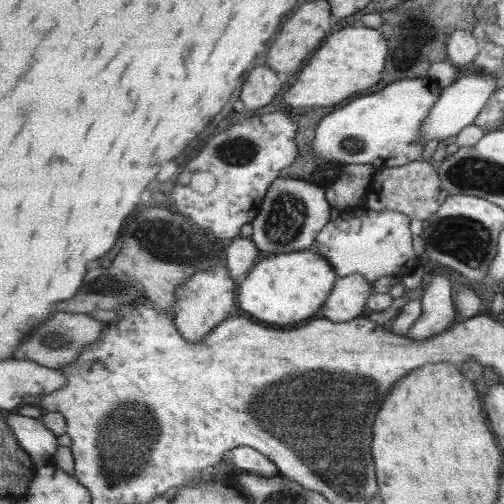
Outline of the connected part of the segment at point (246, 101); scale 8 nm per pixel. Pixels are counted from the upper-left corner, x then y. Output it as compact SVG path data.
M267 66L253 68L249 72L249 78L245 78L245 86L239 90L239 100L245 110L255 110L273 100L273 96L279 92L279 74L274 70L269 70Z

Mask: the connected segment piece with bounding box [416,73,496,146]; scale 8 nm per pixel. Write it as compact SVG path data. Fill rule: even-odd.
M479 74L457 75L453 84L440 89L435 104L429 110L420 126L420 136L416 143L421 146L432 146L438 140L446 139L447 136L455 136L460 130L469 126L474 118L481 112L487 99L492 95L496 79L492 74L481 76Z

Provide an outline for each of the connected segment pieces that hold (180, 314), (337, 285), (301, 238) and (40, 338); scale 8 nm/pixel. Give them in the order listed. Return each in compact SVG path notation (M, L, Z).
M226 262L223 264L213 264L205 272L195 273L193 277L187 279L185 285L178 288L173 315L176 327L189 342L201 342L202 338L208 336L214 326L227 319L229 312L233 310L233 280L228 274Z
M359 274L337 277L319 310L331 322L345 322L367 313L365 304L371 294L371 285Z
M276 178L267 189L259 206L259 212L250 222L250 239L263 256L273 256L296 251L308 251L315 243L317 233L330 221L323 186L315 186L303 180Z
M54 311L47 322L32 330L30 335L24 338L14 358L33 359L33 362L41 363L54 370L65 369L65 366L77 360L90 344L100 340L104 334L104 328L106 328L106 322L95 320L89 313Z

